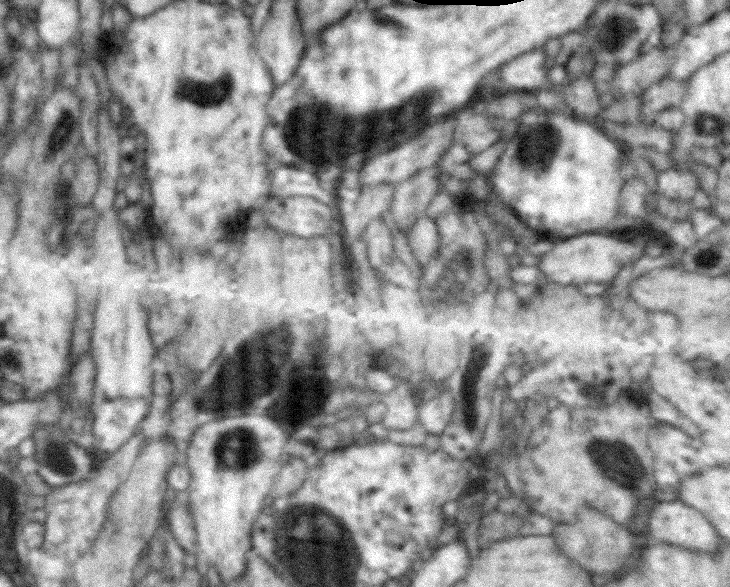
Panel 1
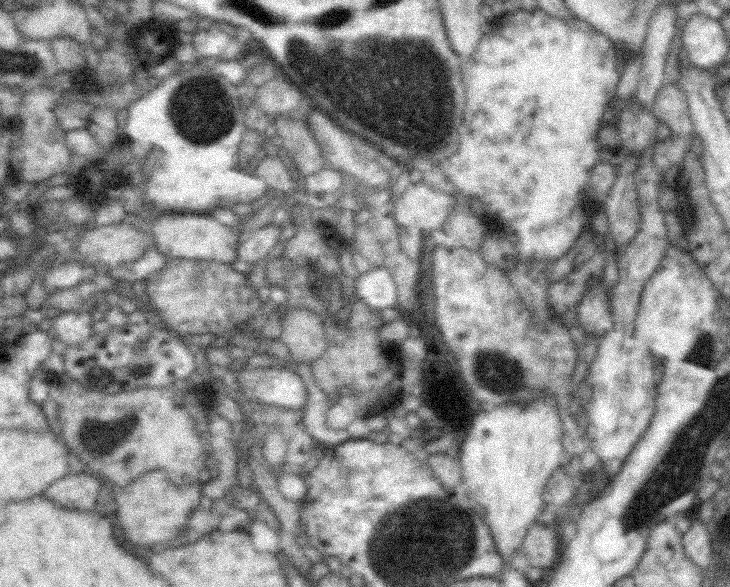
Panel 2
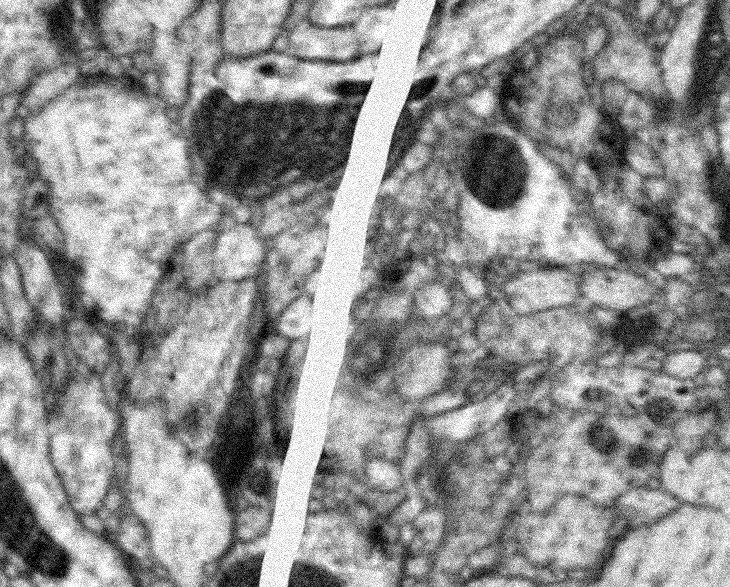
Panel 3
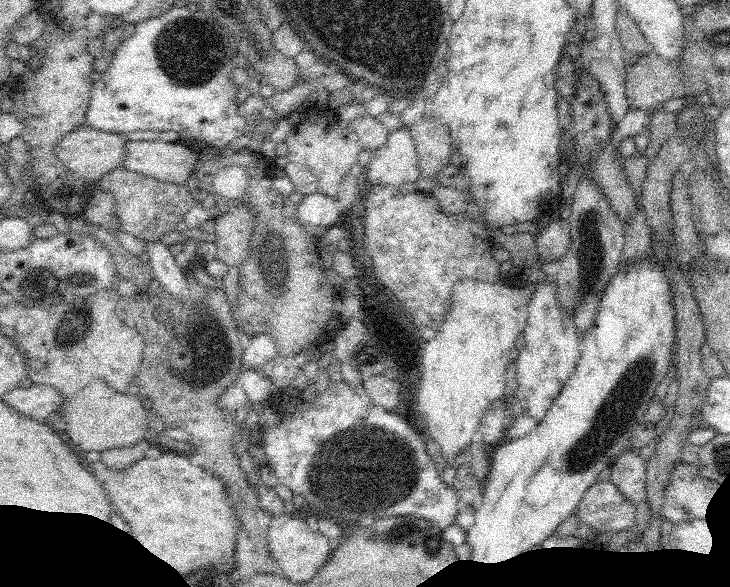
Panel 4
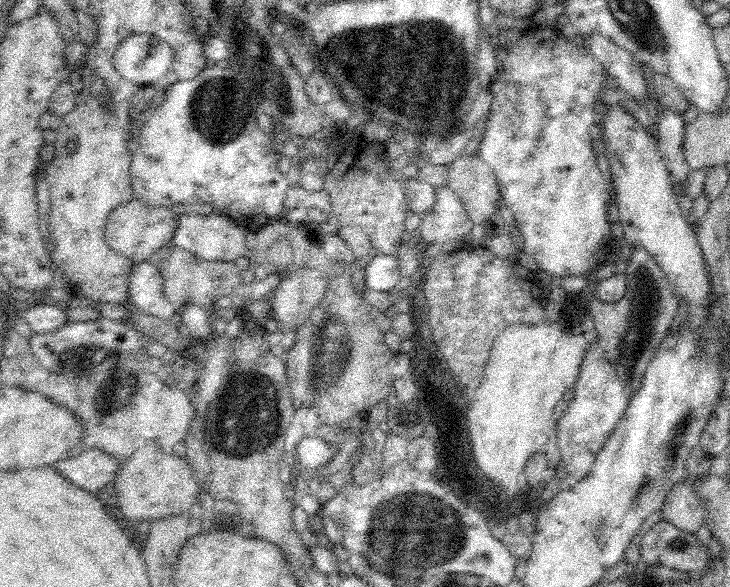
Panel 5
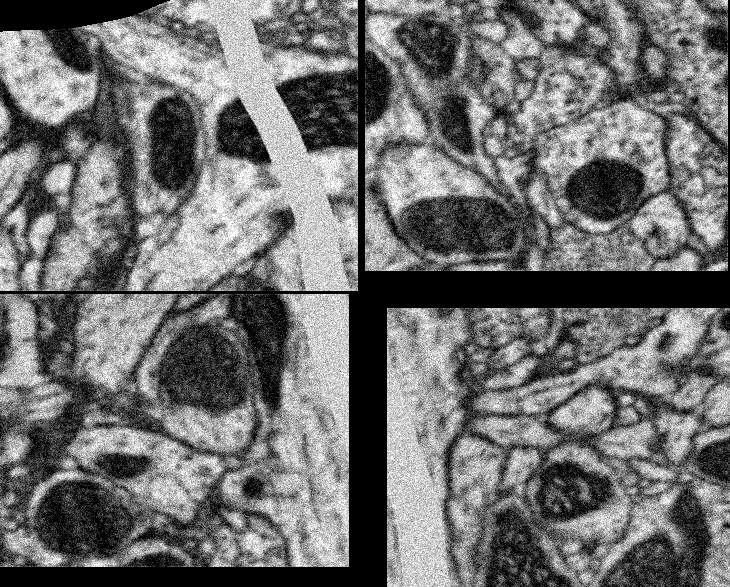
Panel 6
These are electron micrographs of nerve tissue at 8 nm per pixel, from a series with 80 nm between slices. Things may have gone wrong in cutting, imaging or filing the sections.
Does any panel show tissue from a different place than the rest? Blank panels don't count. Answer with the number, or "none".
6

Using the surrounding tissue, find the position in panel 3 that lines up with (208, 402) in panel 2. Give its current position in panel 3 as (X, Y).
(522, 439)

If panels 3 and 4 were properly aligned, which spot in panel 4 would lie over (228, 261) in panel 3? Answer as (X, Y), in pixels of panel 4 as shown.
(401, 166)

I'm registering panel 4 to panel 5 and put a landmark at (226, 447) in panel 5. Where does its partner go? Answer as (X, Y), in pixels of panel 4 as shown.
(180, 380)

